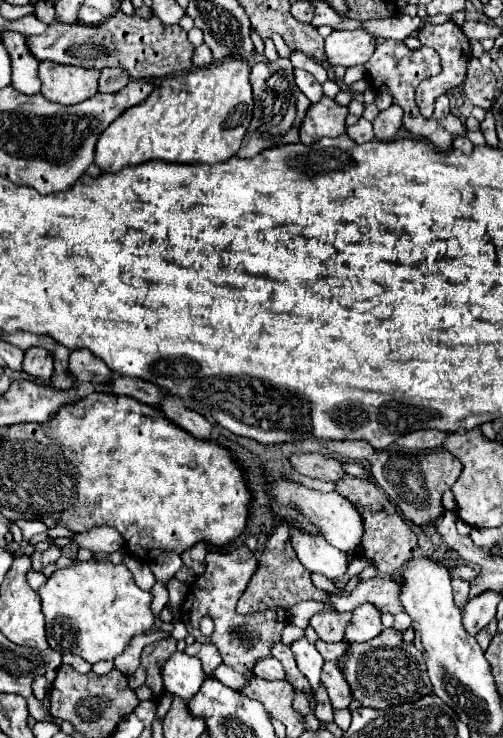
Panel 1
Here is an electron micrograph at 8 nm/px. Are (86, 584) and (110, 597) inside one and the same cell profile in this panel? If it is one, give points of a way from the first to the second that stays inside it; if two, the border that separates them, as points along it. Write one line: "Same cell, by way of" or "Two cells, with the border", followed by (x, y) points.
Same cell, by way of (98, 586)

